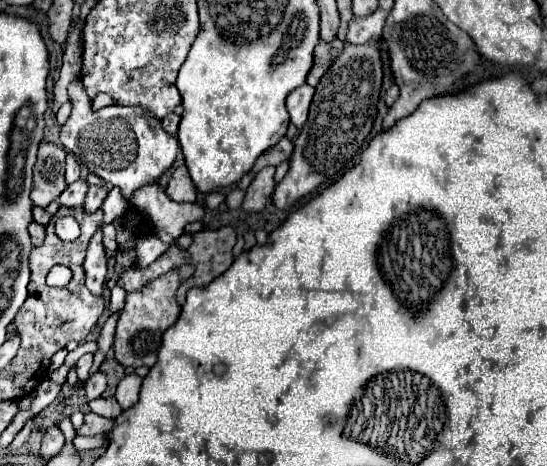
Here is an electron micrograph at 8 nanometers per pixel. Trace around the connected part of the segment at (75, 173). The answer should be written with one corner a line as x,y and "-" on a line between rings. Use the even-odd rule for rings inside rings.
67,155
67,171
65,171
65,183
67,185
71,185
73,181
77,181
79,179
79,163
75,161
75,157
73,155

